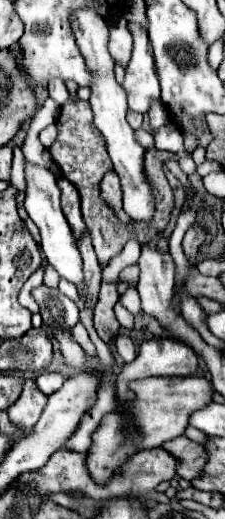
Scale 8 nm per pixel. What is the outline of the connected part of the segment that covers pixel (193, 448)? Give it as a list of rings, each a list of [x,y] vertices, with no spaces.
[[[185,435],[163,443],[163,449],[169,451],[171,455],[175,455],[177,459],[181,459],[177,475],[183,477],[183,479],[187,479],[187,481],[195,479],[203,471],[203,465],[207,463],[207,451],[205,451],[205,447],[201,443],[191,441]]]

